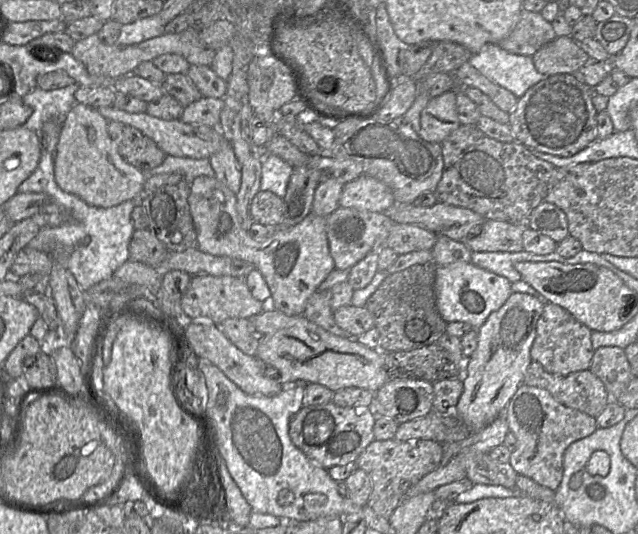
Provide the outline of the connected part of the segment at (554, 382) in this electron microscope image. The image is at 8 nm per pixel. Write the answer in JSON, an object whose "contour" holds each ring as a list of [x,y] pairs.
{"contour":[[[532,361],[524,375],[523,384],[547,390],[559,403],[566,407],[579,410],[596,418],[610,401],[603,382],[589,369],[568,375],[555,375],[544,370],[536,361]]]}

